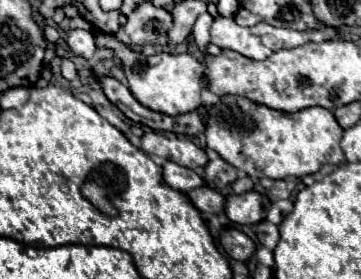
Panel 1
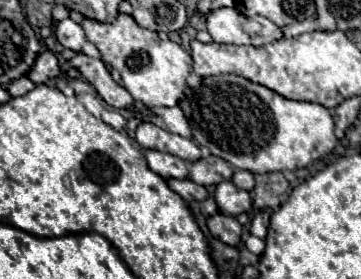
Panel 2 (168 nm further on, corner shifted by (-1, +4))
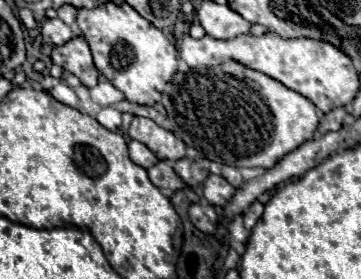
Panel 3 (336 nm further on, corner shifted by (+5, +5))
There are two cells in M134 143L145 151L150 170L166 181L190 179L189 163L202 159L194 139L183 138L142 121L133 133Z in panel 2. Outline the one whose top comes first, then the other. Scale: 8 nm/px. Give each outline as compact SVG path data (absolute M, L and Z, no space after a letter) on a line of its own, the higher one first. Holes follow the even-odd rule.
M142 121L133 133L134 143L143 151L158 150L182 158L187 163L202 159L201 148L194 139L183 138L159 128L152 122Z
M146 150L145 156L150 170L162 176L166 181L190 179L189 163L182 158L173 154L158 152L158 150Z

